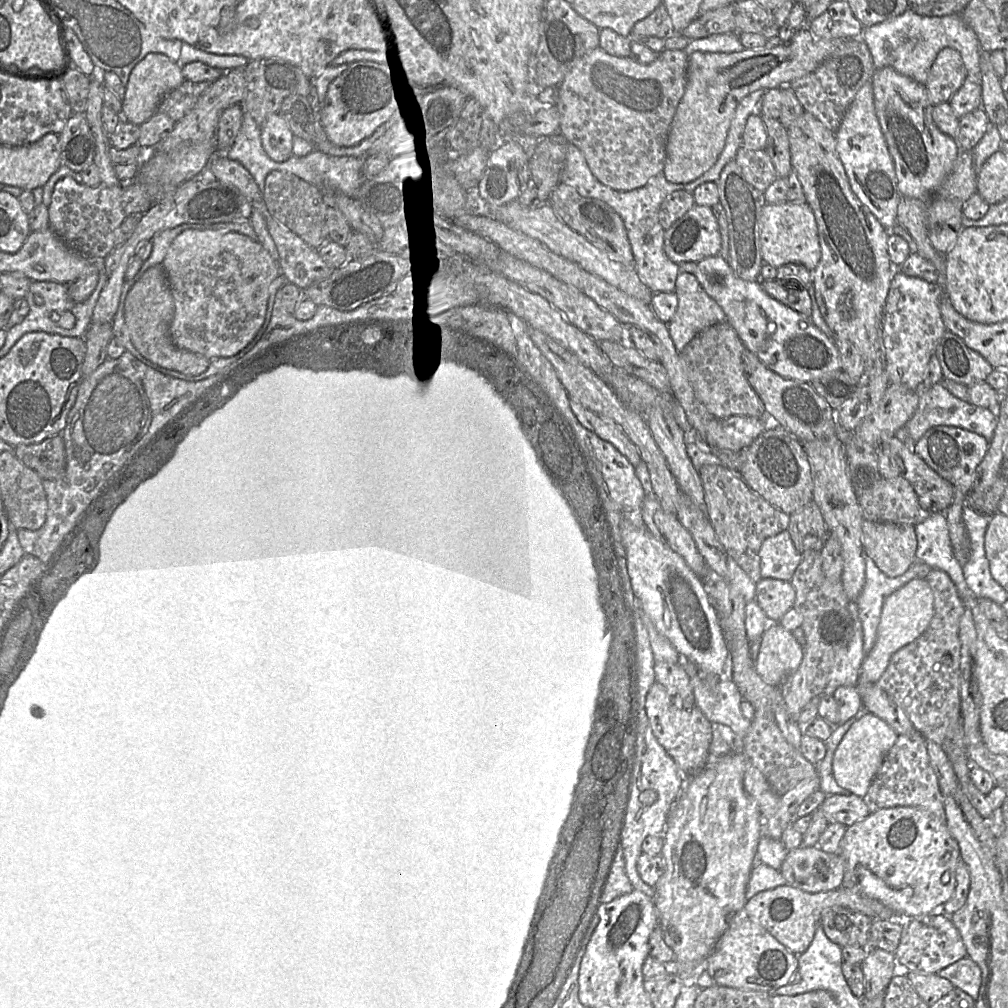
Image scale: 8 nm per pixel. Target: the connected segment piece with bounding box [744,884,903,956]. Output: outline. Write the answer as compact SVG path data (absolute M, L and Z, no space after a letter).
M789 885L759 892L746 902L746 915L760 924L778 942L796 956L804 953L813 941L815 931L820 925L822 913L827 908L841 906L854 912L864 914L871 919L895 921L903 919L890 908L876 899L863 894L859 889L839 887L834 890L810 894Z

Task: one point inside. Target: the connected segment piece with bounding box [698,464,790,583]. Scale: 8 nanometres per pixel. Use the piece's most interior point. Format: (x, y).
(743, 520)

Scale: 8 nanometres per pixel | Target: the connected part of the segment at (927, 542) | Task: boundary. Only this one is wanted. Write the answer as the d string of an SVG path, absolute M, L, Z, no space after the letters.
M933 513L915 526L918 546L916 558L931 568L944 571L955 584L966 611L977 606L977 597L966 583L963 566L954 556L945 514Z

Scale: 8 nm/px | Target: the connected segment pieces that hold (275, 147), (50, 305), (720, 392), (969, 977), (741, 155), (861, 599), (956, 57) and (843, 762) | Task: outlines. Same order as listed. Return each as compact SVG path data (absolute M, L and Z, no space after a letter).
M279 113L269 115L261 126L261 142L270 159L276 162L293 155L293 133Z
M31 281L24 299L28 302L28 306L34 306L34 309L39 307L34 302L36 295L41 296L44 300L44 304L40 305L41 309L51 309L50 312L56 312L60 316L64 308L72 308L72 303L74 303L68 294L68 284Z
M725 322L697 334L680 352L684 369L698 399L715 418L750 416L768 420L763 401L744 373L742 354L745 348L734 328Z
M969 956L943 968L938 975L949 980L974 1000L977 999L981 986L981 969Z
M741 146L734 159L740 166L745 179L762 193L778 179L766 149L751 150Z
M866 552L863 557L865 559L865 583L856 602L863 630L863 651L867 655L876 642L885 599L912 579L917 578L917 568L914 563L904 574L891 578L876 566Z
M944 48L936 56L925 88L931 105L948 102L967 77L962 58L953 48Z
M865 713L856 720L833 755L832 769L837 784L849 793L863 798L897 737L895 730L875 714Z

